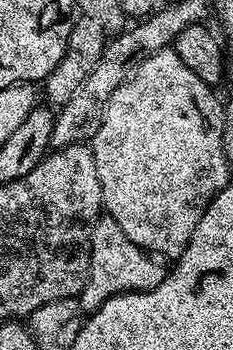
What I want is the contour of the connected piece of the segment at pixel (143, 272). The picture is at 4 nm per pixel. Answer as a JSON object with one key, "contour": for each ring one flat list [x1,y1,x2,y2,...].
{"contour":[[100,215,95,227,91,229,89,278,77,297,79,305,84,313,90,314,118,292,148,292,157,287,165,275,165,268,158,263,162,264,154,255,144,252,130,241,111,216]]}

